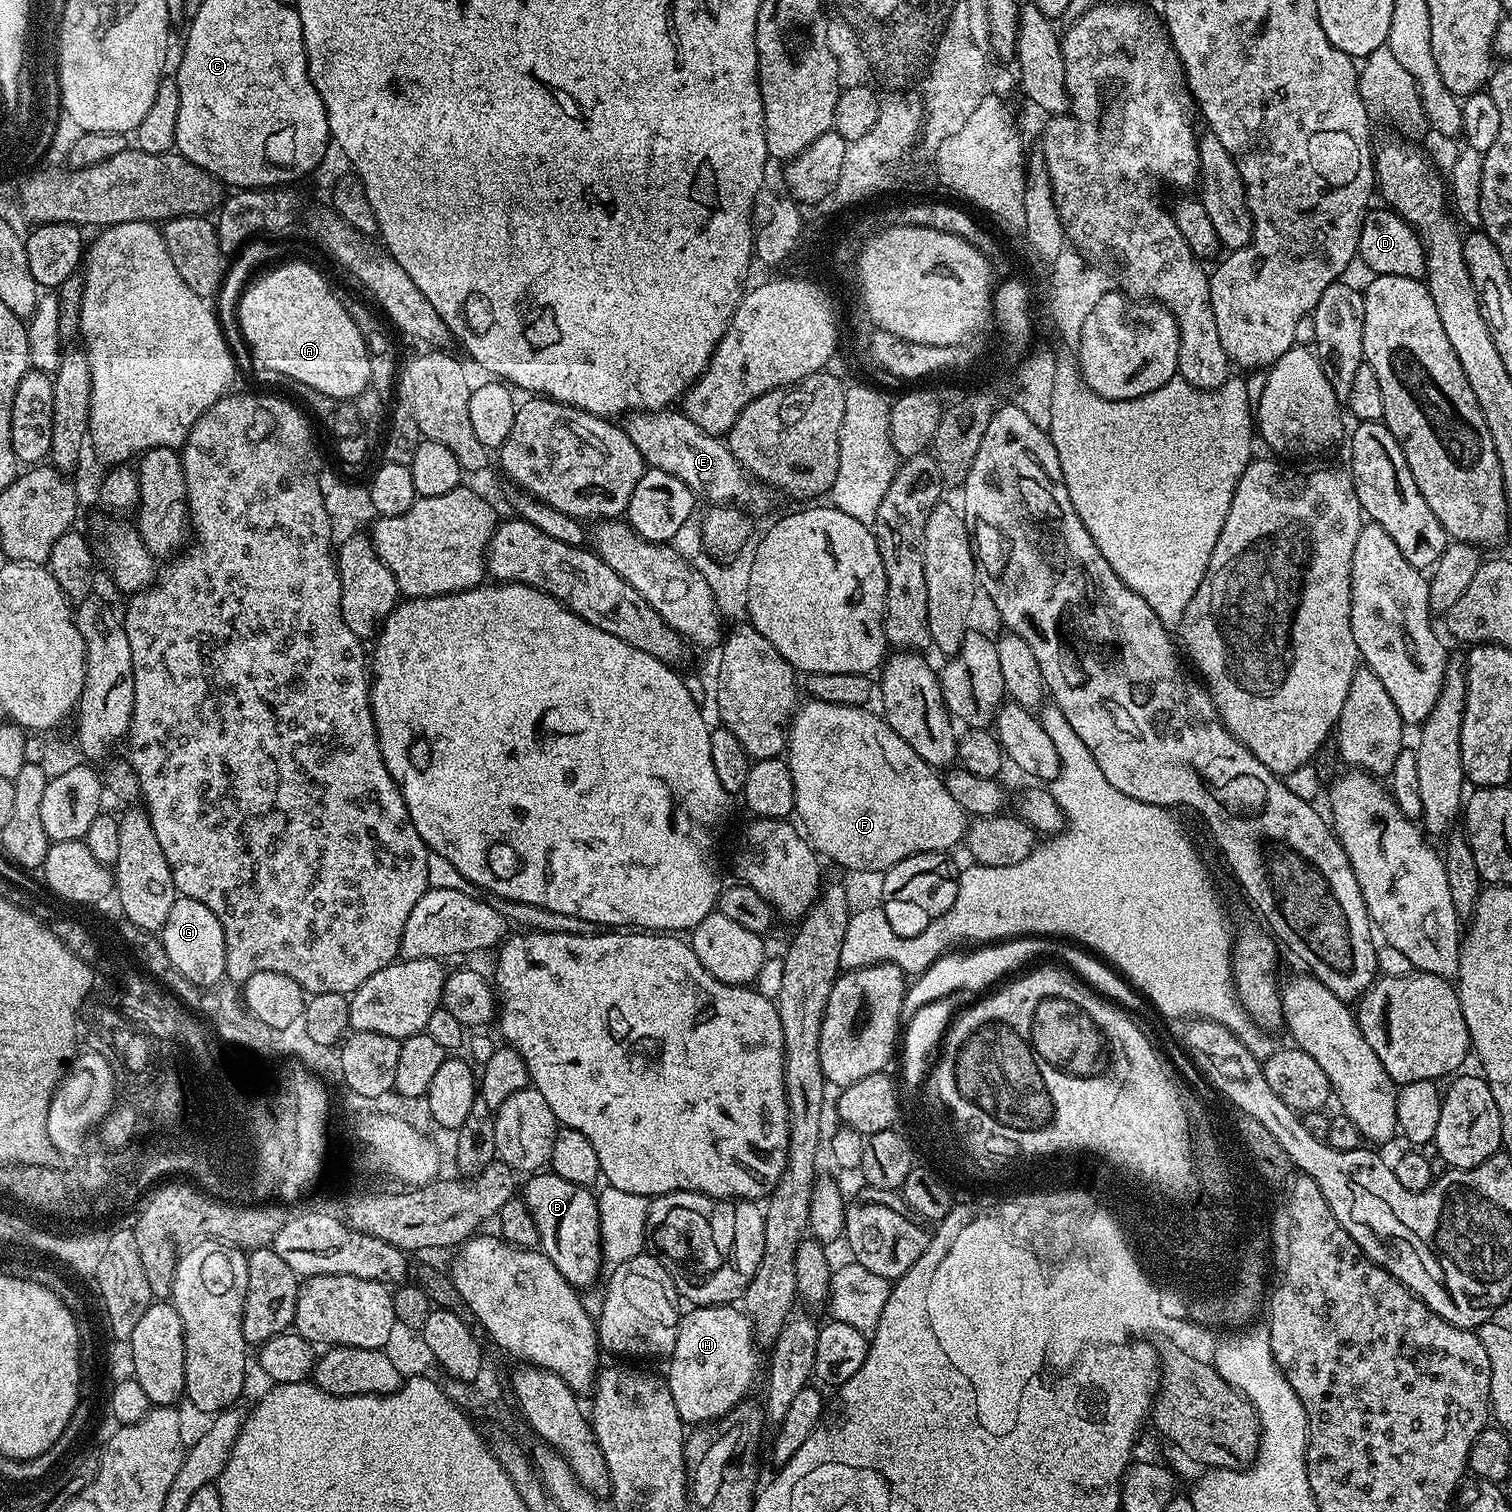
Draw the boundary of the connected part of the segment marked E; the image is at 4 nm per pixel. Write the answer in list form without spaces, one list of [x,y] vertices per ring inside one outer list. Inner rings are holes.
[[[641,410],[631,413],[623,421],[622,427],[630,442],[634,442],[638,454],[642,454],[648,468],[674,474],[674,478],[686,482],[688,489],[696,493],[701,501],[709,500],[707,503],[712,506],[735,506],[748,514],[764,512],[771,506],[773,493],[744,471],[727,443],[721,437],[702,430],[702,426],[694,426],[683,411]]]

